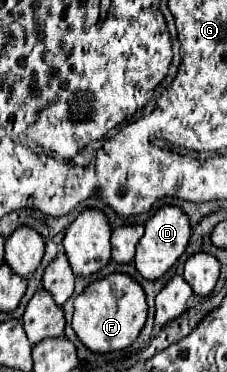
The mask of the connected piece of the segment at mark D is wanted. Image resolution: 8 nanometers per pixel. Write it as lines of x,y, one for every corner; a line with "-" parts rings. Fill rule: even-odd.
172,205
160,207
156,211
156,215
146,223
146,231
144,231
140,243
136,245
136,257
134,257
136,271
144,279
152,279
152,281
160,279
178,261
178,257
186,251
190,233
192,233
190,221
180,207
172,207

